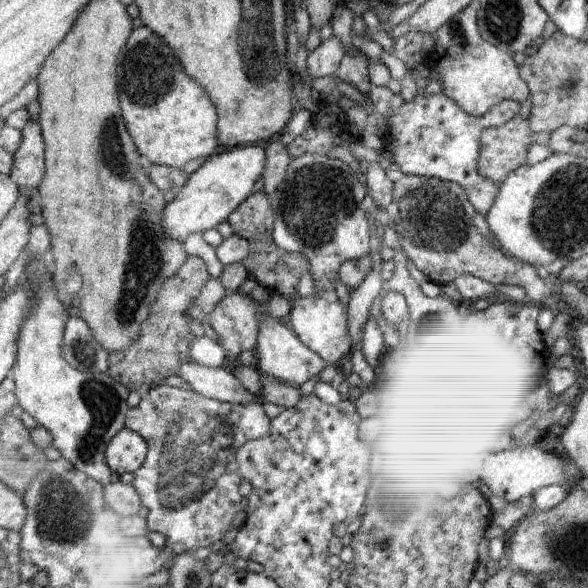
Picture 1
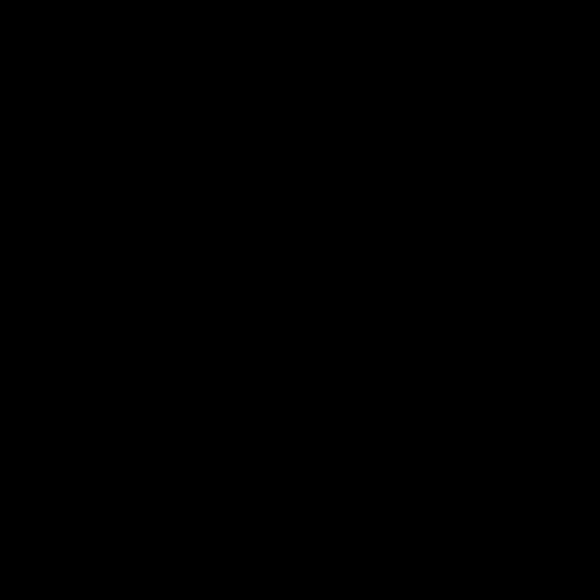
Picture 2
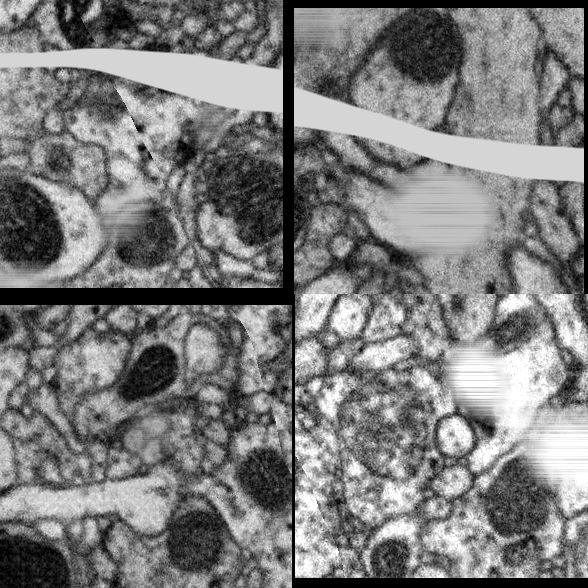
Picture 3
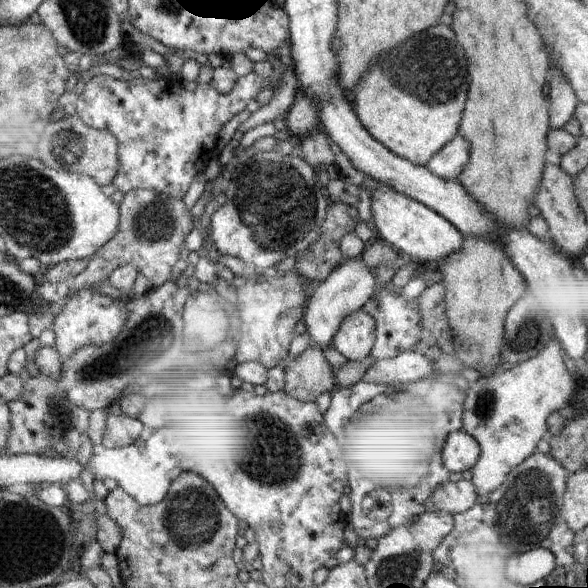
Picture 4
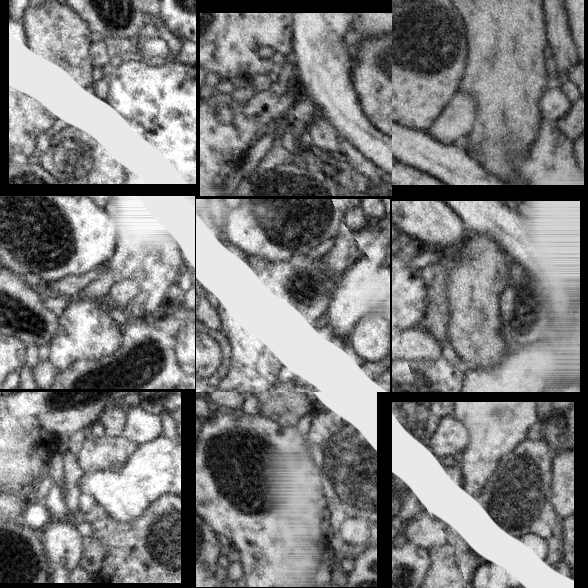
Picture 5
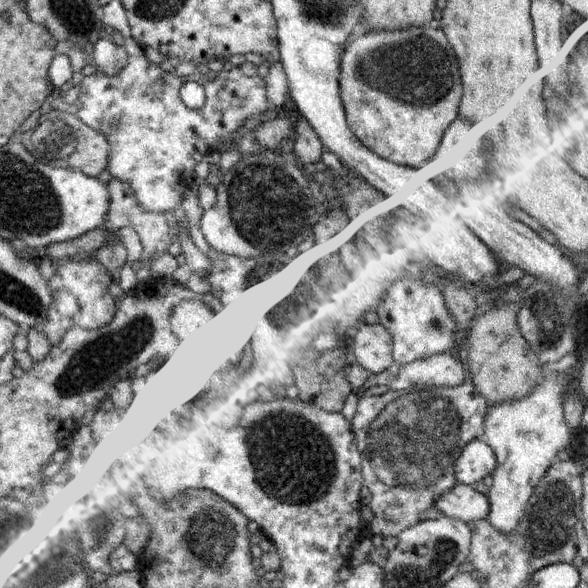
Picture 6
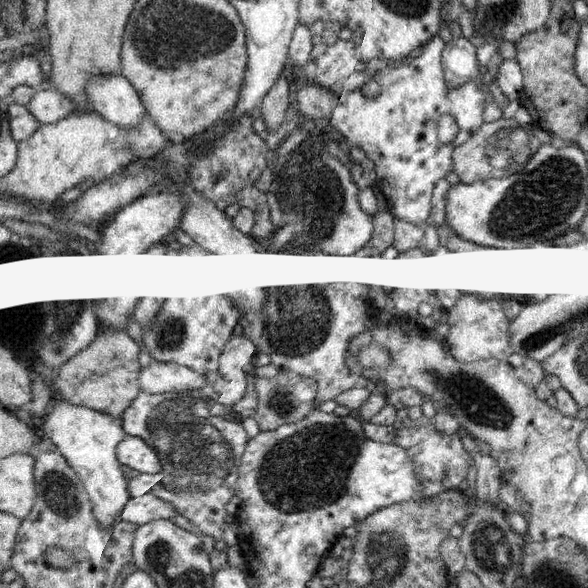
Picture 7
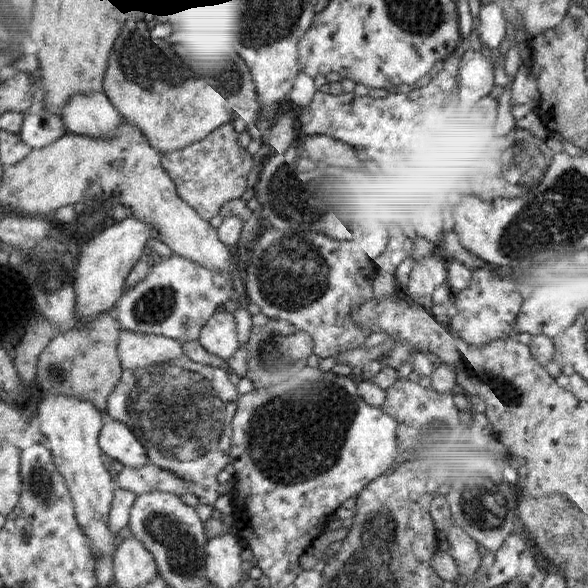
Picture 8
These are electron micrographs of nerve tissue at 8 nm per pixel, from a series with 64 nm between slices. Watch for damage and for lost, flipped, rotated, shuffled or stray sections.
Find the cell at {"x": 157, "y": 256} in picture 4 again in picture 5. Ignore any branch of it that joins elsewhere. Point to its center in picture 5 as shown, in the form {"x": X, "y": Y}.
{"x": 150, "y": 257}

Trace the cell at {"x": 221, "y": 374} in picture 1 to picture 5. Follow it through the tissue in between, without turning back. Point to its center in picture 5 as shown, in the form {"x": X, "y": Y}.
{"x": 414, "y": 344}

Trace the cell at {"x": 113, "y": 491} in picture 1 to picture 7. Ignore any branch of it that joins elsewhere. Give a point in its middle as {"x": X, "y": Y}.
{"x": 142, "y": 508}

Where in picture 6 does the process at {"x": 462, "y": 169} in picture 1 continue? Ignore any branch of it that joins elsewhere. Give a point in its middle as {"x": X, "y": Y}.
{"x": 154, "y": 137}

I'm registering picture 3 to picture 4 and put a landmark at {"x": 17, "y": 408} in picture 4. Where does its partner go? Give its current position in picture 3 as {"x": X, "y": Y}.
{"x": 19, "y": 444}

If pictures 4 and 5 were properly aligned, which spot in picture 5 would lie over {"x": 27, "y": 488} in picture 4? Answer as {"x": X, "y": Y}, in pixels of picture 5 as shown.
{"x": 4, "y": 510}

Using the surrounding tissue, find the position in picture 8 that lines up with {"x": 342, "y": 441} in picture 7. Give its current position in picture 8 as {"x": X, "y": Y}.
{"x": 337, "y": 405}

